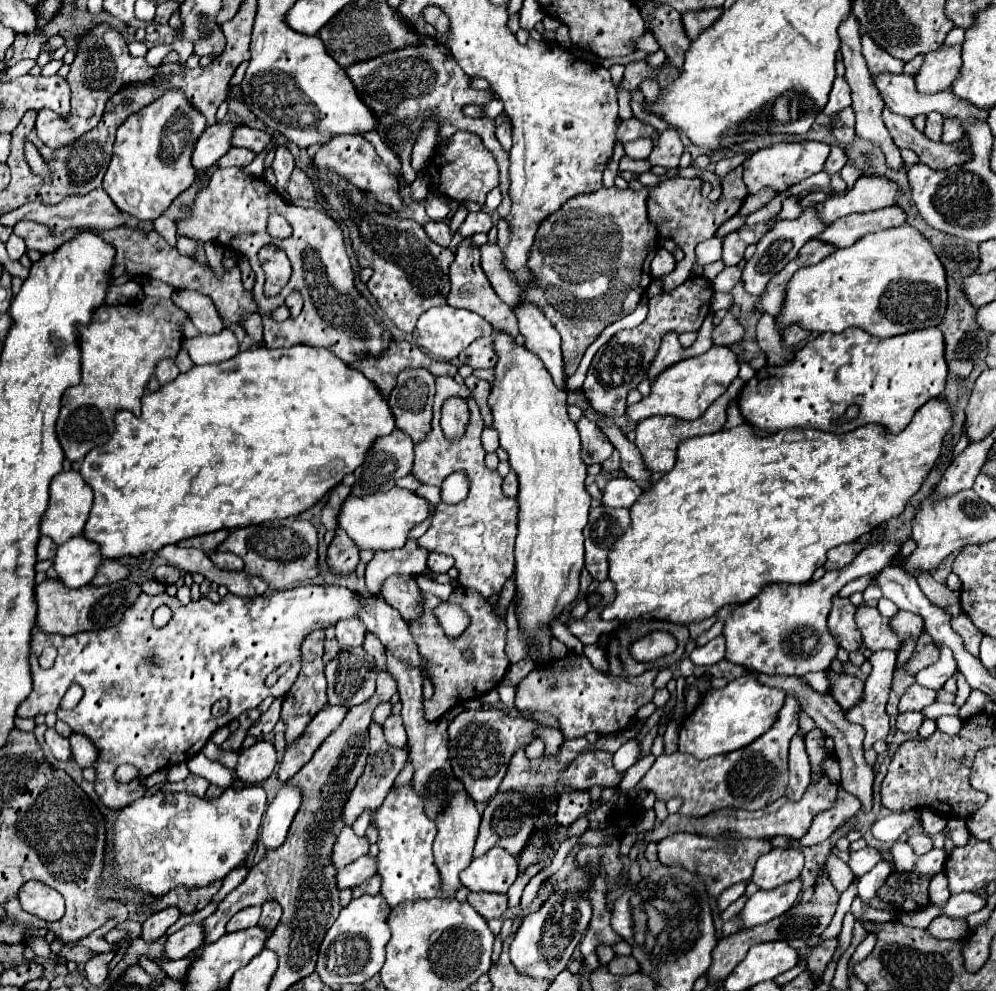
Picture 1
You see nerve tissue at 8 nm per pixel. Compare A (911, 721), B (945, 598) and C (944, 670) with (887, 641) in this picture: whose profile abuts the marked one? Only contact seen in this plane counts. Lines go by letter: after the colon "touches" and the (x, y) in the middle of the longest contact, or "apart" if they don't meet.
A: apart
B: apart
C: apart

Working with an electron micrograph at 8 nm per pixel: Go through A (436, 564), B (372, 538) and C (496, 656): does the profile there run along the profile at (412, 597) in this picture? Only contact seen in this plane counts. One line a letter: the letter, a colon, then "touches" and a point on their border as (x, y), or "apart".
A: apart
B: apart
C: touches (421, 607)

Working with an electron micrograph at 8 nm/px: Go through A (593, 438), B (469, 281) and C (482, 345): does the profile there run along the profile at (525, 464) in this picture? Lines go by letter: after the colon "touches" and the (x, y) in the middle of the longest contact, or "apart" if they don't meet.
A: touches (580, 445)
B: touches (505, 333)
C: touches (495, 351)

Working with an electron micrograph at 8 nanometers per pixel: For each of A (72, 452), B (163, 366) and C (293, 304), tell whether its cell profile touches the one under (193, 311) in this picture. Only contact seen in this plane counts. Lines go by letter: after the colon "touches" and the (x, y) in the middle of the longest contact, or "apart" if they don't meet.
A: touches (180, 308)
B: apart
C: apart

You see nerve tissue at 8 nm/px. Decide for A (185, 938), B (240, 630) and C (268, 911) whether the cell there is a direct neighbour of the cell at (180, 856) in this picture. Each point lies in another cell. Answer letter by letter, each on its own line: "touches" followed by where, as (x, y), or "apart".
A: apart
B: touches (132, 801)
C: apart

